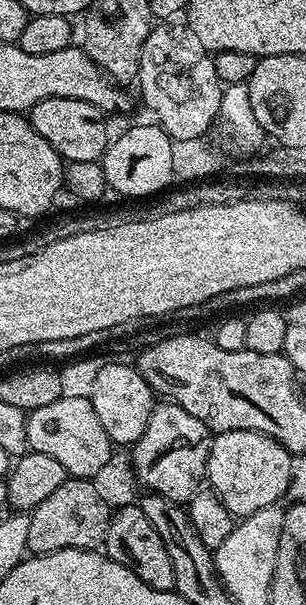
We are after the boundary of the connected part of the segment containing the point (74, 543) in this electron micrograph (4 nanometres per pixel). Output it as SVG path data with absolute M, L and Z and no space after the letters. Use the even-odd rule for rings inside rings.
M66 479L43 503L36 505L29 513L27 543L29 553L40 555L64 549L96 550L104 542L109 530L111 508L99 497L92 480Z

